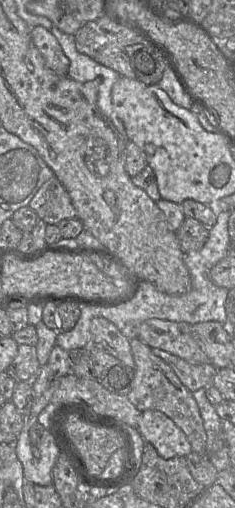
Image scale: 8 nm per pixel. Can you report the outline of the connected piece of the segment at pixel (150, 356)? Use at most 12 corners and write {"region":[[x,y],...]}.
{"region":[[137,338],[127,395],[140,412],[164,413],[193,452],[206,431],[192,392]]}

